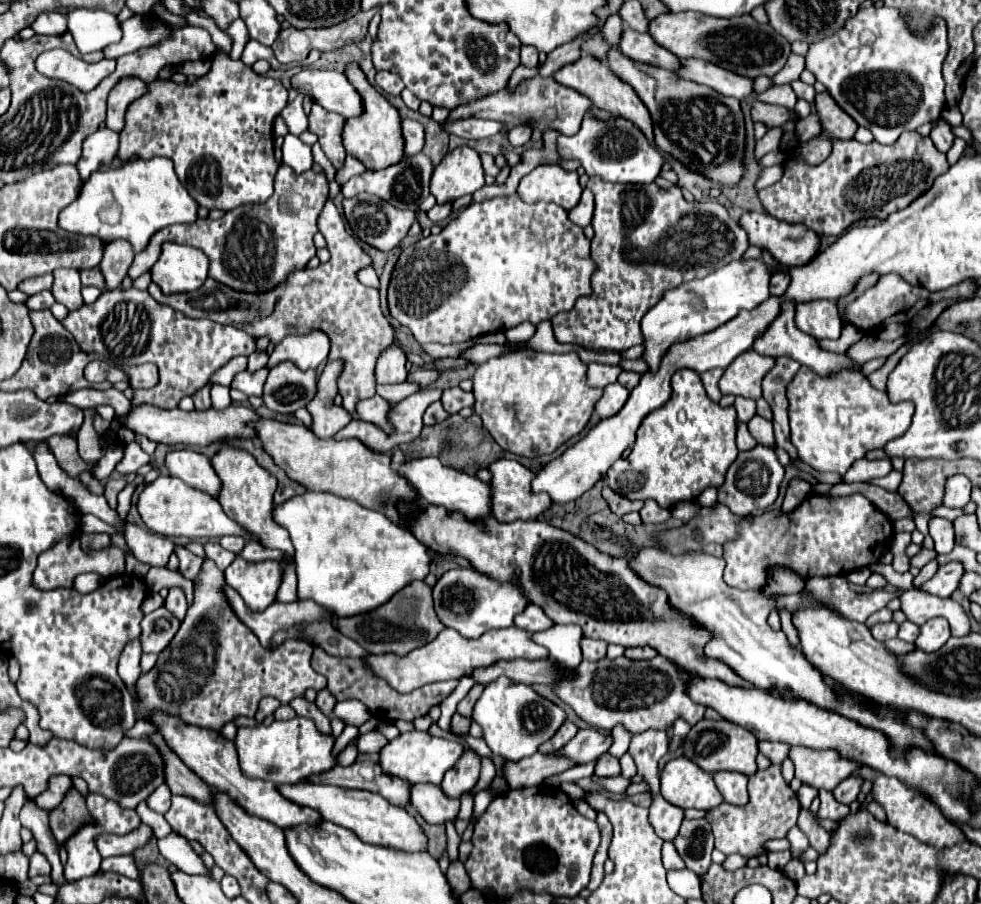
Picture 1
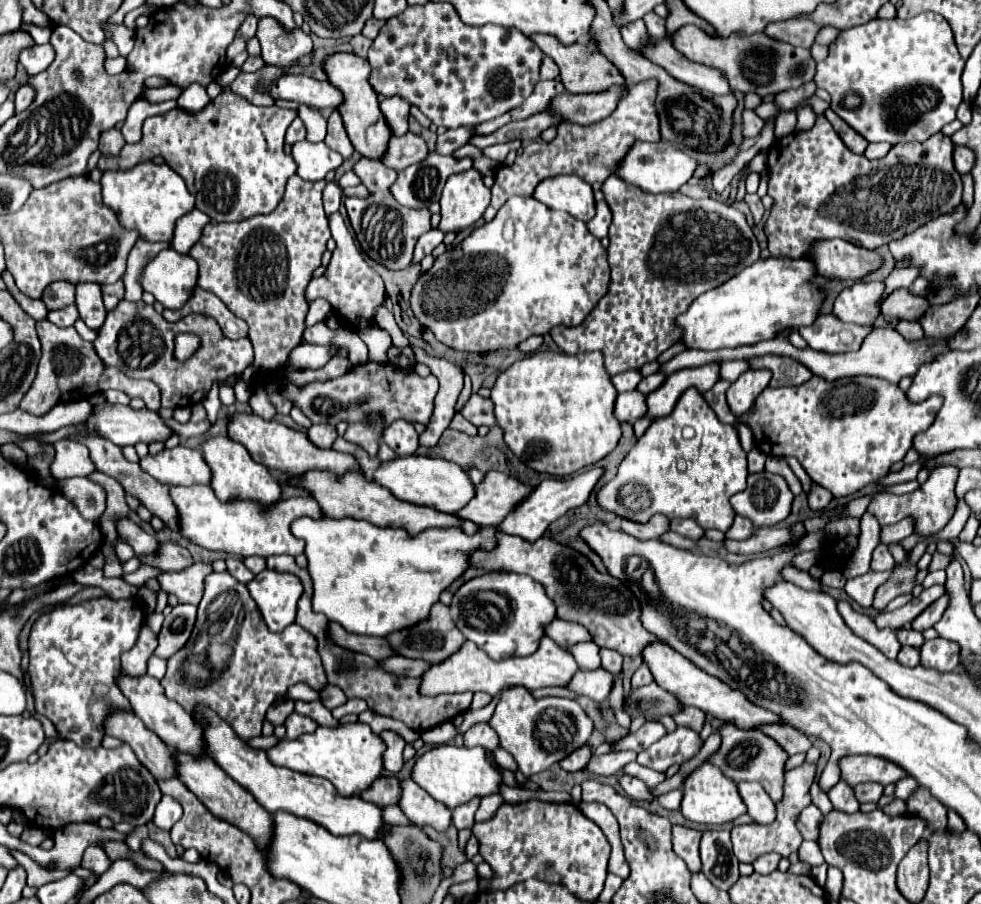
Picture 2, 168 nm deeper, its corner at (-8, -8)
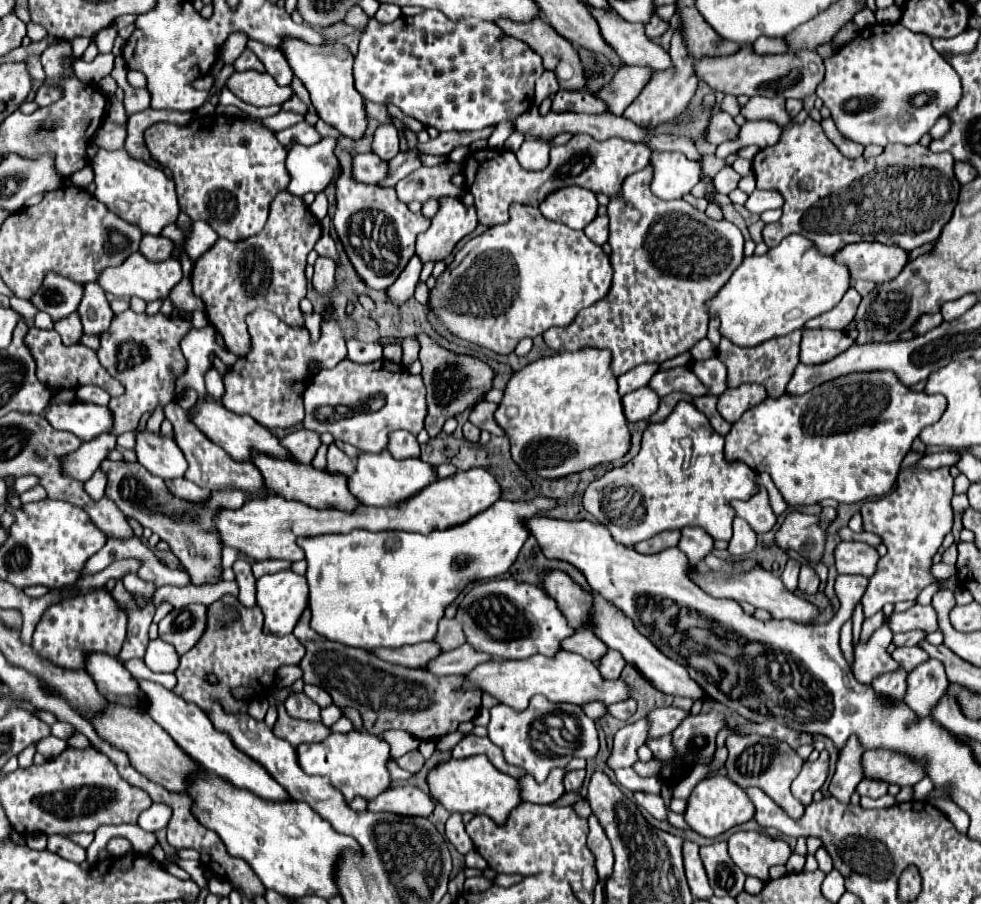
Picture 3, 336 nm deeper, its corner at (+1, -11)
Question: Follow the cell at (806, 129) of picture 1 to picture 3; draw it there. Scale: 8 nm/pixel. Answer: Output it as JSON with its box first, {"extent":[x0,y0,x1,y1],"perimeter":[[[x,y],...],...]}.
{"extent":[742,97,960,255],"perimeter":[[[752,97],[744,107],[742,115],[748,121],[754,121],[754,113],[762,113],[760,119],[772,119],[784,127],[782,137],[776,145],[758,151],[754,157],[754,177],[758,189],[774,189],[784,197],[782,217],[776,223],[768,223],[762,231],[764,243],[768,249],[776,247],[784,237],[798,233],[806,237],[822,255],[832,255],[834,251],[842,249],[846,243],[858,241],[876,241],[882,245],[898,245],[904,251],[912,251],[928,241],[938,239],[942,227],[950,221],[952,211],[958,201],[960,183],[954,177],[952,165],[954,157],[950,153],[932,153],[926,145],[886,145],[878,157],[872,159],[846,159],[842,153],[830,143],[824,135],[820,123],[814,119],[806,119],[800,125],[794,125],[784,111],[782,97]]]}

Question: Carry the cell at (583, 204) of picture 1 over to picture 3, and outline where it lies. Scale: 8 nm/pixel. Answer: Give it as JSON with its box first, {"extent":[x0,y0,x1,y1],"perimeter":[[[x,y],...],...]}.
{"extent":[584,217,608,245],"perimeter":[[[596,217],[592,223],[586,225],[584,233],[596,245],[604,245],[606,239],[608,239],[608,217]]]}

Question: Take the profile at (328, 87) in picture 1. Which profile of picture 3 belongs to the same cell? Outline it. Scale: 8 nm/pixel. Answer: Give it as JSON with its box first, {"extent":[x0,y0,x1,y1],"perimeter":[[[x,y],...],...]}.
{"extent":[226,71,294,107],"perimeter":[[[236,71],[228,79],[226,87],[244,103],[250,103],[256,107],[282,105],[294,95],[294,89],[290,85],[282,87],[274,81],[274,77],[258,71],[242,71],[242,73]]]}

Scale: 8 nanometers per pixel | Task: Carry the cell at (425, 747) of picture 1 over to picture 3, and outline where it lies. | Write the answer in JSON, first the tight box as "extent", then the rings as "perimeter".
{"extent":[426,755,522,823],"perimeter":[[[472,755],[472,757],[464,757],[464,759],[452,757],[448,761],[442,761],[434,769],[428,771],[426,783],[428,783],[430,795],[434,797],[434,801],[444,805],[446,811],[450,811],[450,813],[470,811],[474,815],[488,815],[496,823],[504,823],[510,809],[514,809],[514,805],[518,805],[522,801],[518,781],[514,777],[494,769],[494,765],[490,765],[486,755]]]}

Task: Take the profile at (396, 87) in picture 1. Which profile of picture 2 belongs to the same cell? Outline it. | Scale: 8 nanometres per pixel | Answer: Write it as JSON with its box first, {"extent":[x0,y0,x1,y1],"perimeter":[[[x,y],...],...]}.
{"extent":[381,96,411,136],"perimeter":[[[393,96],[393,98],[385,98],[381,102],[381,112],[389,124],[389,130],[393,136],[399,136],[399,134],[407,134],[407,120],[409,120],[409,108],[411,104],[405,102],[403,98],[399,96]]]}

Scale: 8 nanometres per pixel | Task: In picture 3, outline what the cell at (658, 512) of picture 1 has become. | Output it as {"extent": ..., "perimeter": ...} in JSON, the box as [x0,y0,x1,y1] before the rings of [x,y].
{"extent":[678,527,712,565],"perimeter":[[[686,527],[680,531],[682,537],[680,537],[680,543],[678,543],[678,549],[690,559],[692,565],[696,565],[704,555],[708,555],[712,551],[712,539],[706,537],[708,533],[704,529],[698,529],[698,527]]]}

